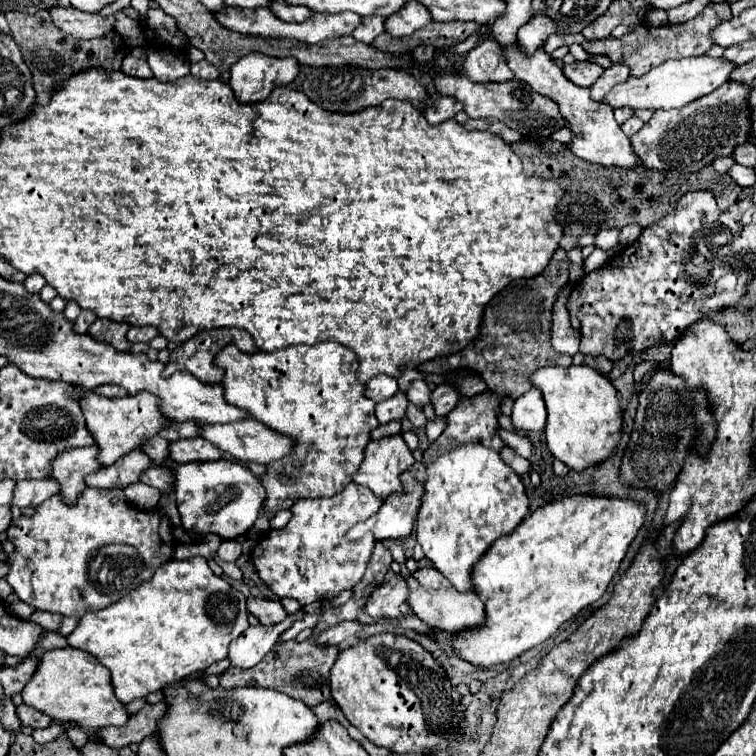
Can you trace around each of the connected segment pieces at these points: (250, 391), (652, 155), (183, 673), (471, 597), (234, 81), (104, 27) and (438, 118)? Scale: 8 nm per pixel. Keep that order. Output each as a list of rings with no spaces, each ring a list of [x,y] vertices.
[[[337,342],[313,344],[313,346],[289,346],[277,352],[255,352],[245,354],[237,346],[225,346],[215,358],[213,364],[223,370],[221,386],[225,392],[225,400],[249,416],[265,424],[267,428],[287,436],[293,440],[293,448],[281,460],[269,462],[265,474],[259,476],[265,486],[265,502],[263,510],[279,512],[291,508],[301,498],[329,498],[341,492],[359,470],[363,462],[363,448],[369,442],[369,434],[377,428],[377,418],[373,414],[375,402],[365,398],[365,386],[357,380],[357,356],[349,352],[349,348]]]
[[[727,82],[679,110],[653,112],[651,120],[629,138],[639,166],[689,174],[711,164],[719,156],[731,156],[733,148],[745,144],[749,138],[749,108],[745,108],[745,96],[749,92],[751,88],[743,84]]]
[[[197,556],[191,560],[169,560],[151,580],[129,592],[119,602],[85,614],[77,628],[67,636],[69,646],[93,654],[103,666],[109,668],[113,678],[113,690],[119,702],[129,704],[135,698],[145,698],[149,692],[161,690],[171,682],[187,678],[211,664],[227,658],[227,646],[249,628],[245,596],[237,588],[229,586],[221,576],[213,574],[207,560]]]
[[[417,588],[417,590],[409,592],[407,604],[409,604],[411,612],[417,618],[421,618],[427,626],[445,630],[449,634],[465,632],[465,628],[475,628],[483,620],[483,604],[481,604],[479,596],[475,592],[471,592],[471,590],[469,592],[457,592],[455,588],[439,588],[439,590]]]
[[[261,52],[253,56],[241,58],[231,68],[229,86],[235,92],[235,98],[243,104],[265,100],[275,86],[291,84],[299,74],[297,60],[289,58],[271,58],[261,56]]]
[[[63,6],[49,8],[49,14],[53,18],[53,24],[59,30],[63,30],[65,34],[77,40],[99,38],[105,32],[113,30],[113,24],[115,24],[113,16],[101,18],[101,14],[87,14],[87,12],[81,12],[75,8],[63,8]]]
[[[439,98],[427,112],[425,112],[425,118],[429,124],[439,124],[439,122],[445,122],[445,120],[451,120],[463,106],[453,100],[453,98]]]

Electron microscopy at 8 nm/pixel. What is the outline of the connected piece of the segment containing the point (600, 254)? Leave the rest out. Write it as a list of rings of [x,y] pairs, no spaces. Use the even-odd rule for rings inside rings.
[[[595,248],[593,250],[593,254],[587,258],[587,262],[585,262],[585,272],[593,272],[593,270],[597,270],[599,266],[603,266],[605,264],[605,260],[607,260],[607,254],[605,254],[605,250],[599,250],[599,248]]]

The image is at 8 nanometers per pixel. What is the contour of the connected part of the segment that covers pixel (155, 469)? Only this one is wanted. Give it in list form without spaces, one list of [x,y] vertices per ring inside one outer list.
[[[151,466],[147,468],[141,478],[143,484],[149,484],[157,490],[173,490],[173,476],[169,476],[169,470],[161,468],[161,466]]]

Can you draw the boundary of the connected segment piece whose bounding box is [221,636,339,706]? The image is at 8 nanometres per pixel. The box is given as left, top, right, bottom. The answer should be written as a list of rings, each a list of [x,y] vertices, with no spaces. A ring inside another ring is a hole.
[[[309,636],[305,642],[289,640],[285,644],[277,644],[255,668],[251,670],[233,670],[229,668],[225,674],[221,674],[221,686],[223,688],[237,688],[237,686],[261,686],[271,688],[277,692],[283,692],[295,700],[305,702],[307,706],[321,704],[329,700],[329,670],[333,662],[337,660],[339,648],[337,646],[315,646],[317,636]]]

